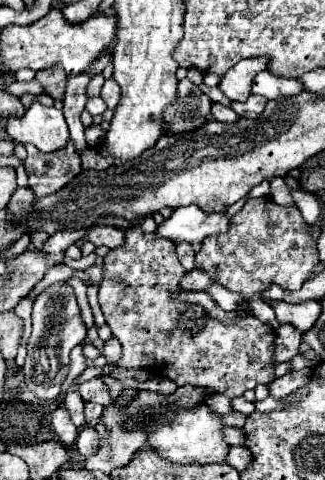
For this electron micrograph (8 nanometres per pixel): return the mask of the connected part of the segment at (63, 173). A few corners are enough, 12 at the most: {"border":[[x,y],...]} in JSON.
{"border":[[72,141],[54,153],[26,145],[36,197],[60,191],[80,173]]}

